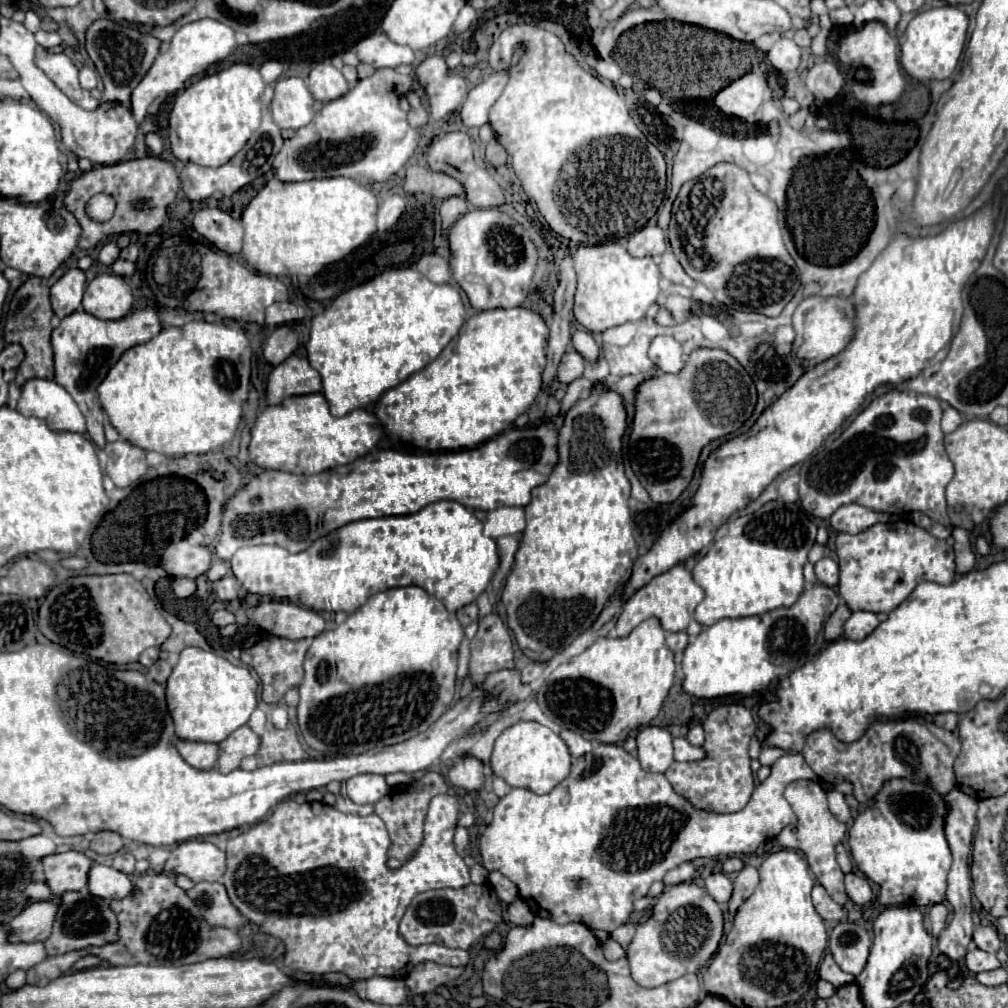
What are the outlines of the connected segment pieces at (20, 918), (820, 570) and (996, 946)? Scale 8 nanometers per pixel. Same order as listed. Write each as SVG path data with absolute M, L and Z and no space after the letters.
M34 902L8 924L8 942L44 942L52 930L58 904Z
M820 558L816 564L814 564L814 570L816 570L816 578L820 584L826 584L826 586L836 586L838 584L838 564L836 560L832 558Z
M976 926L974 928L974 942L980 950L984 952L998 952L1000 950L1000 938L998 938L998 932L994 926Z

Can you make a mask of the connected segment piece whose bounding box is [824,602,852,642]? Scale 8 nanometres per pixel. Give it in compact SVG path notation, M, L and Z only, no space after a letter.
M840 602L840 606L836 608L836 612L828 618L828 622L824 624L824 640L832 642L832 640L838 640L842 638L842 632L844 632L844 622L850 618L850 610L846 608L844 602Z

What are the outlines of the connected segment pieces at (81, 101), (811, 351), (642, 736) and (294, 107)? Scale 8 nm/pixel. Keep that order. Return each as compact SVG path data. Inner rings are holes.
M38 48L36 66L80 108L96 110L100 106L100 100L94 100L88 90L80 88L78 68L74 66L74 62L64 52L54 54L54 52L48 52L46 48Z
M810 296L802 300L792 316L792 326L796 332L792 350L800 360L828 360L842 352L854 334L854 306L850 298L822 298Z
M646 726L638 734L638 760L646 772L666 772L672 764L672 736L666 728Z
M284 76L274 86L274 122L280 128L302 128L314 118L314 98L306 80Z

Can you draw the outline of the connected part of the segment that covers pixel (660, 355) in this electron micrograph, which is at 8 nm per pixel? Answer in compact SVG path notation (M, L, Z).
M656 336L650 344L648 356L662 372L680 372L684 368L682 346L672 336Z

